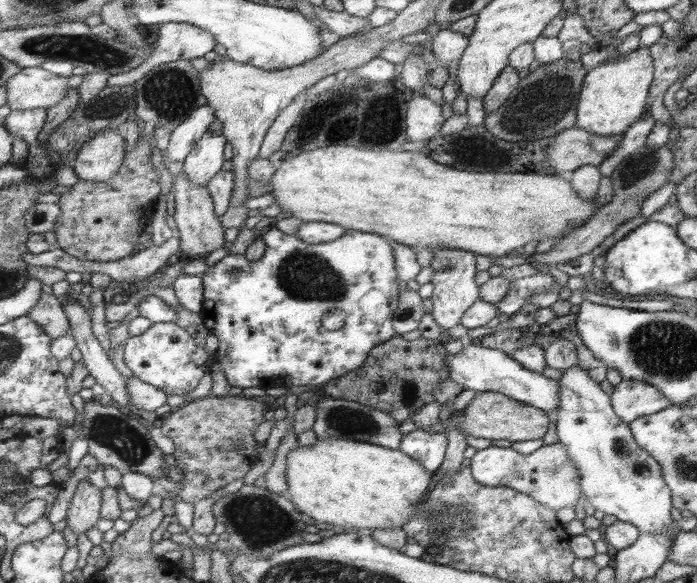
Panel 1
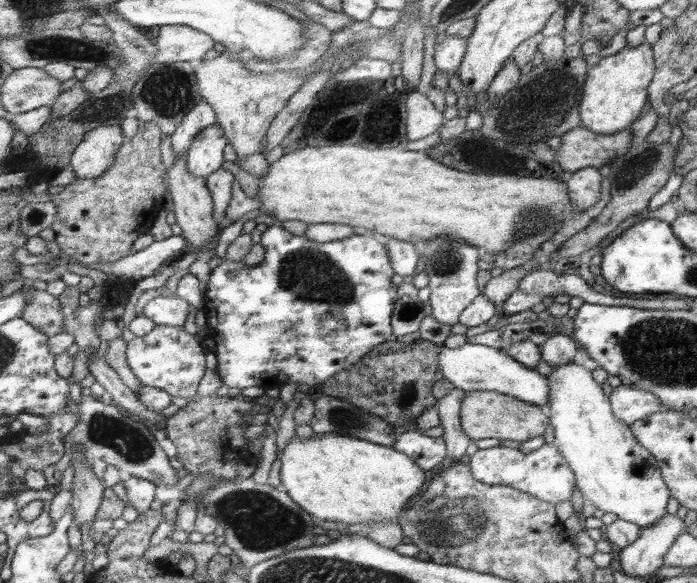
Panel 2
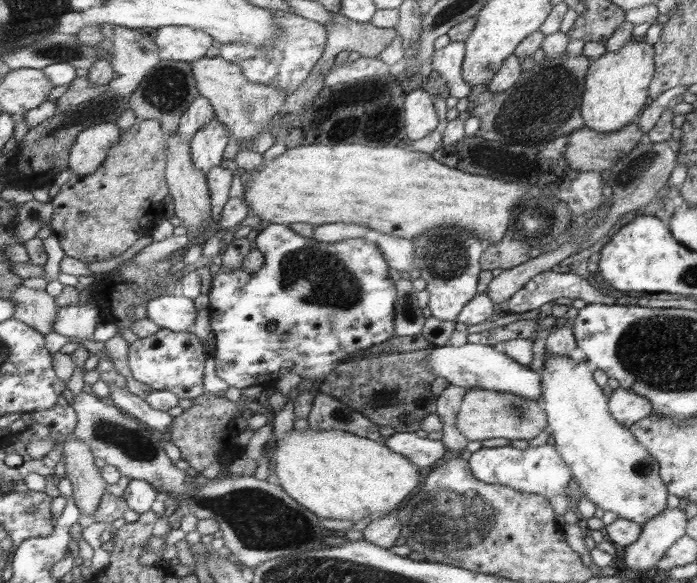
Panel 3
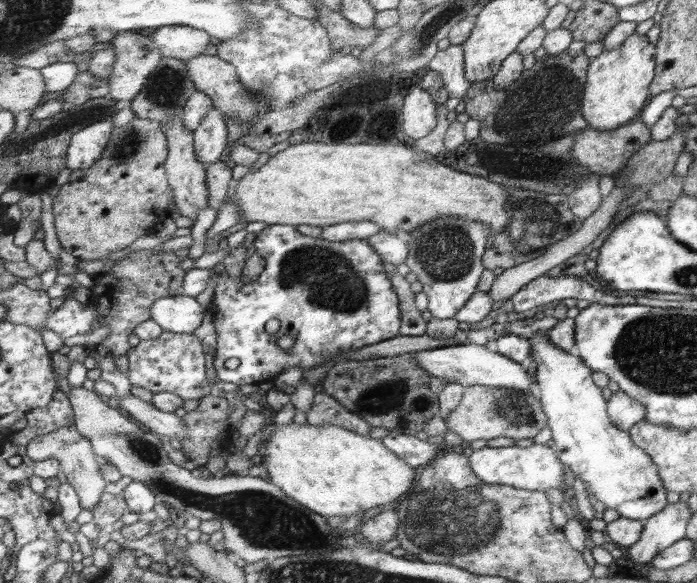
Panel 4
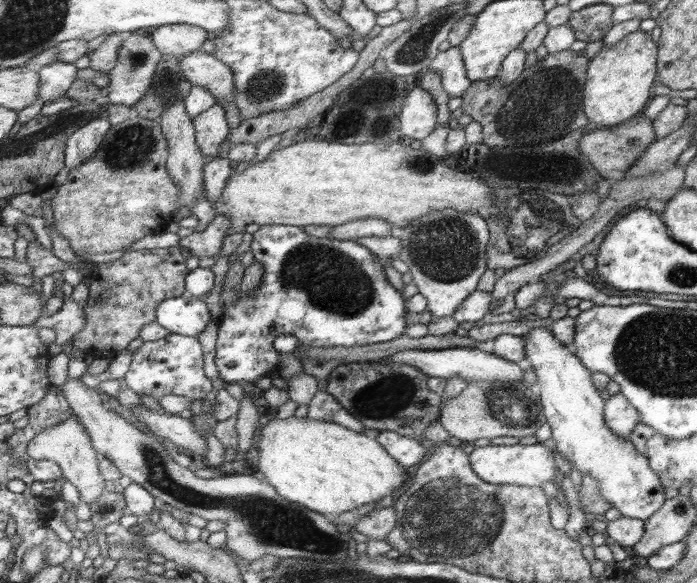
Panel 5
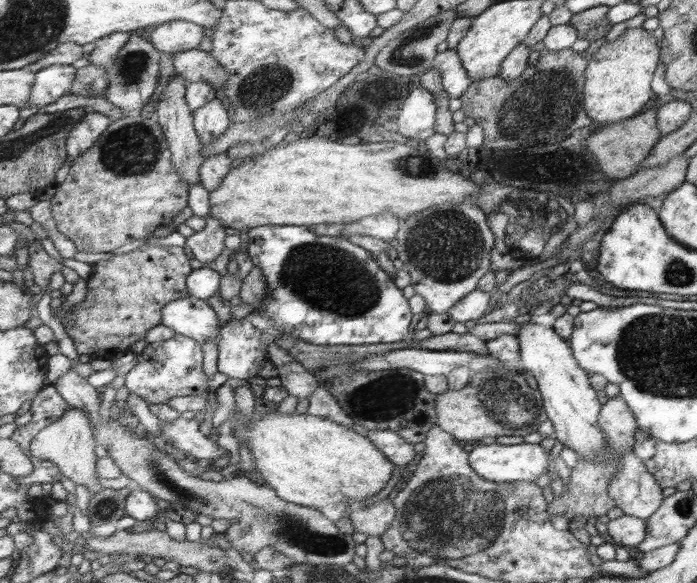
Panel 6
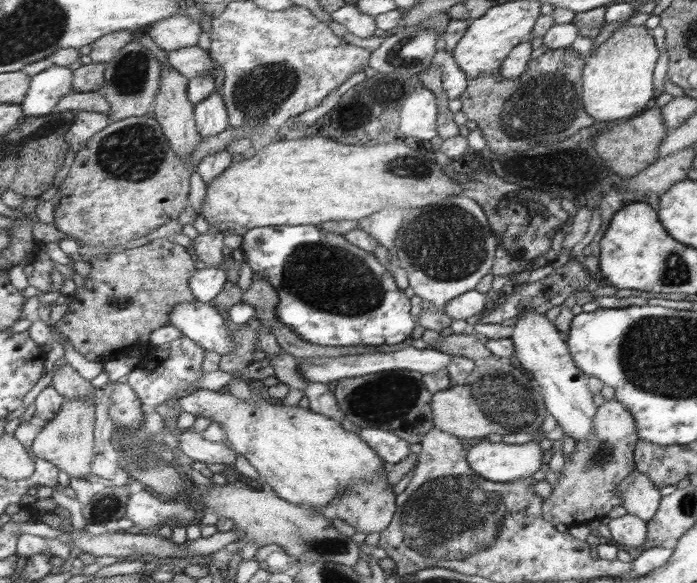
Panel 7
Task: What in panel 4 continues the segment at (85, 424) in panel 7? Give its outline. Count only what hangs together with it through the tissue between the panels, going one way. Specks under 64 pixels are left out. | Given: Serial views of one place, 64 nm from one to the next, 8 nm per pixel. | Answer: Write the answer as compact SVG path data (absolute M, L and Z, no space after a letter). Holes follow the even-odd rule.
M66 425L32 439L27 444L27 454L36 461L58 460L67 481L76 489L82 508L92 510L99 504L107 479L100 476L101 470L98 470L96 454L92 450L90 440L76 429L76 425Z

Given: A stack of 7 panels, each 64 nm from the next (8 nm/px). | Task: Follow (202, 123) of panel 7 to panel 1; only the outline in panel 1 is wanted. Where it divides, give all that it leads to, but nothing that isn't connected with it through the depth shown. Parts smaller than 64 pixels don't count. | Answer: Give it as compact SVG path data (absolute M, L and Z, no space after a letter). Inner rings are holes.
M207 131L184 159L183 171L195 186L205 188L212 175L220 172L224 162L226 137Z

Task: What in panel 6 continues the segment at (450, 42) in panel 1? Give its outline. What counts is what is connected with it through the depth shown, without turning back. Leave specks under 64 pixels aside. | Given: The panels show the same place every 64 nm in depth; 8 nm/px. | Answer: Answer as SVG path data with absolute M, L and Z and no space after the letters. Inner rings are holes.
M447 49L446 52L440 52L432 65L441 73L441 86L449 98L461 98L472 81L462 67L455 50Z

